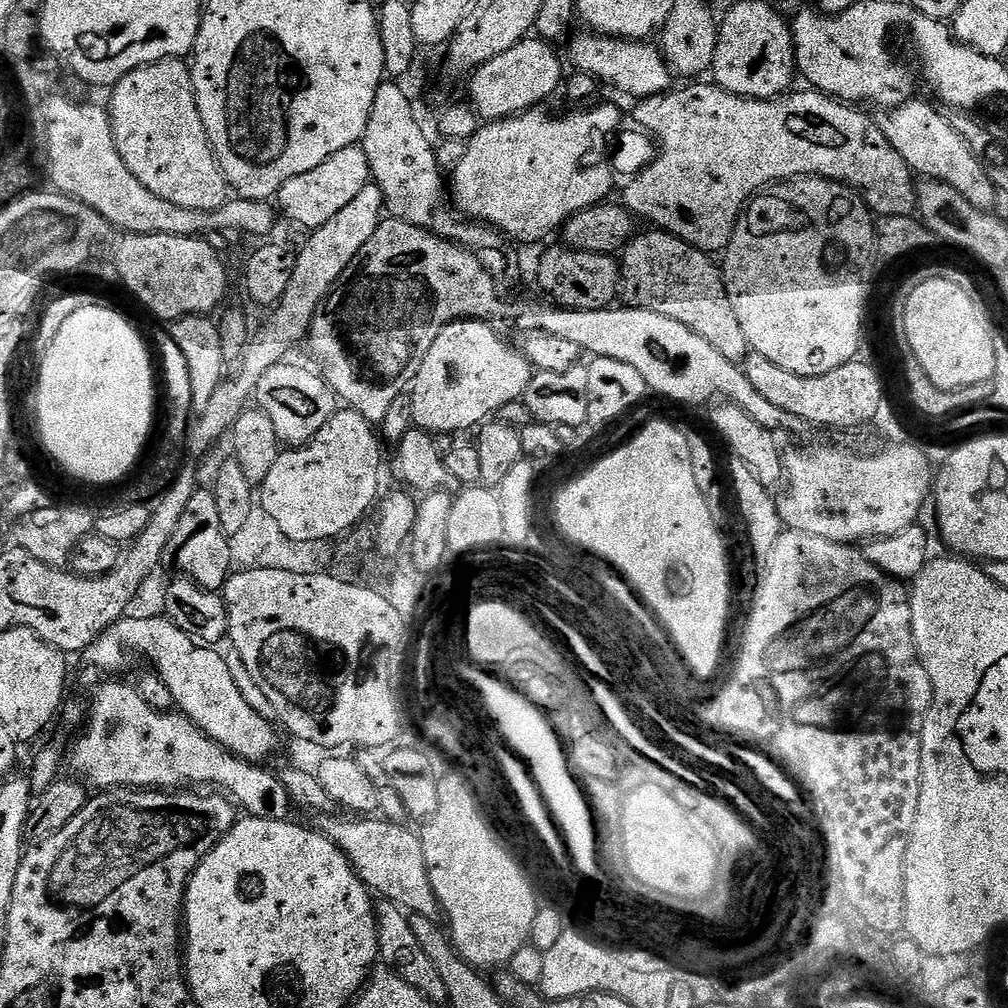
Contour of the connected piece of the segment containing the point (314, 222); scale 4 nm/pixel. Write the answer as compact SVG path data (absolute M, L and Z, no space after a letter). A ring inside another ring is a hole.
M363 147L338 150L338 154L330 154L330 158L322 162L322 166L314 166L314 170L306 170L306 174L298 174L298 178L290 178L290 182L286 182L286 186L280 188L278 208L294 223L301 224L302 227L308 228L307 230L315 230L330 222L334 214L346 210L346 206L354 202L355 196L371 180L370 162L366 162Z

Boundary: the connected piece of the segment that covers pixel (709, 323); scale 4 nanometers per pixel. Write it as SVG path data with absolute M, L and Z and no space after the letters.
M659 230L641 231L623 249L622 257L622 296L631 307L654 310L657 314L666 314L666 318L674 318L674 322L682 322L682 326L690 326L694 334L699 334L718 350L718 354L730 358L730 362L743 365L744 359L749 356L750 349L746 342L746 334L734 315L734 305L730 302L730 294L726 294L726 282L719 263L716 264L711 255L700 248L690 246L684 240L679 240L671 232Z

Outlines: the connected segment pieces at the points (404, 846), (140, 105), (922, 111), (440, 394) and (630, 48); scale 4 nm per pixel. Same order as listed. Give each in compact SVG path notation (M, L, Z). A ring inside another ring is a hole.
M324 814L319 817L319 831L328 840L332 840L346 854L352 864L352 869L360 875L364 885L377 897L391 900L393 904L417 916L425 916L436 920L441 915L442 909L436 902L434 886L430 886L430 874L426 870L426 854L422 850L422 842L417 833L412 833L410 827L403 824L392 824L383 818L353 818L348 814Z
M183 59L163 60L157 64L147 64L126 74L111 89L112 133L122 162L158 198L174 202L174 206L186 206L186 210L218 210L230 199L228 179L212 151L206 126L202 126L202 114L198 114L198 102L194 98L192 69Z
M913 98L902 106L887 109L881 115L884 117L879 117L878 120L882 134L886 134L890 146L894 146L898 154L902 154L902 158L917 177L924 176L920 178L949 184L974 206L991 209L991 204L998 197L998 191L988 177L987 167L980 165L980 160L976 157L979 155L968 145L966 138L962 138L955 123L951 119L947 120L935 103L927 104L920 99Z
M455 320L444 327L438 338L434 338L434 346L430 346L426 362L422 362L416 379L410 385L412 422L419 431L459 434L467 428L475 429L495 417L507 403L523 397L526 386L533 378L533 366L519 347L511 348L492 328L495 327L483 320Z
M591 30L573 35L572 64L577 73L594 77L601 85L609 84L628 96L663 96L673 87L674 73L664 59L664 53L655 43L642 40L621 40L618 36L597 34Z

